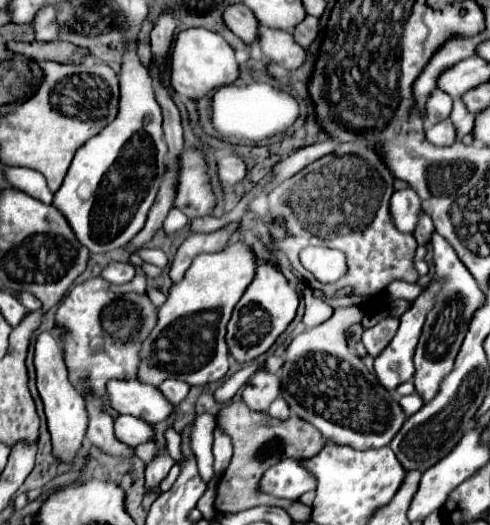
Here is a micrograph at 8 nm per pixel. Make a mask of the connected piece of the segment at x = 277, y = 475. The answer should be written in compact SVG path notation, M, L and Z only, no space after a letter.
M281 460L271 466L259 480L259 492L275 498L298 500L305 492L315 490L317 481L313 475L301 468L299 460Z

